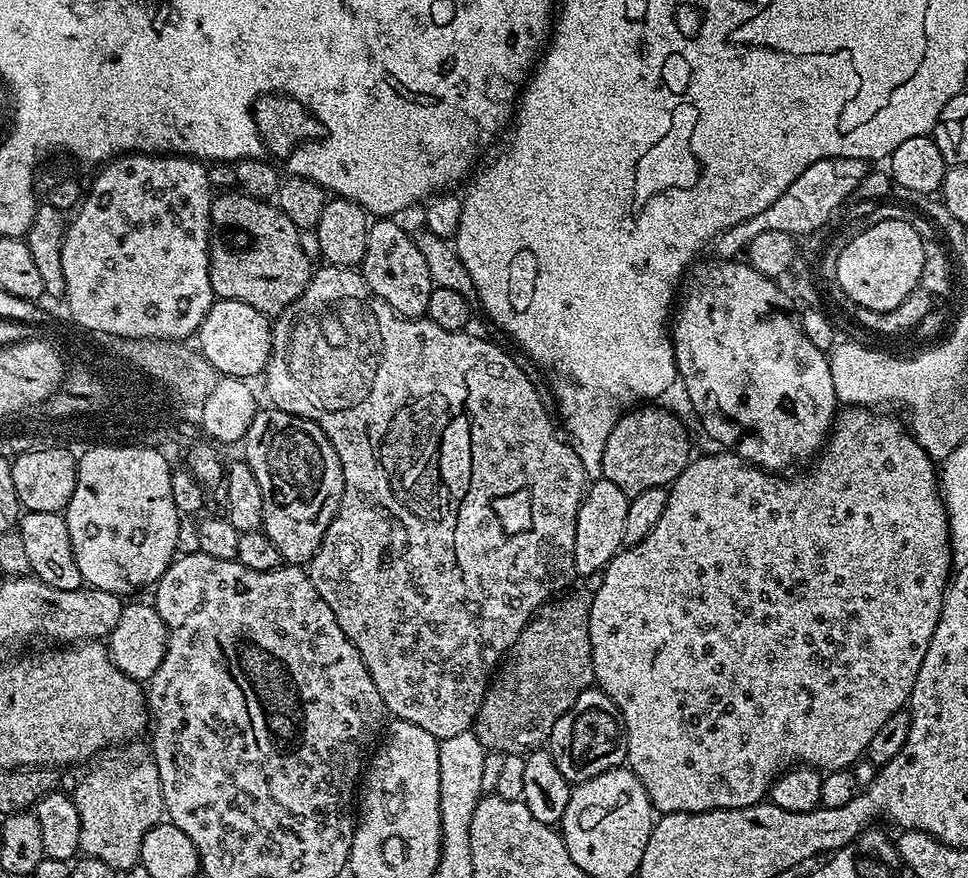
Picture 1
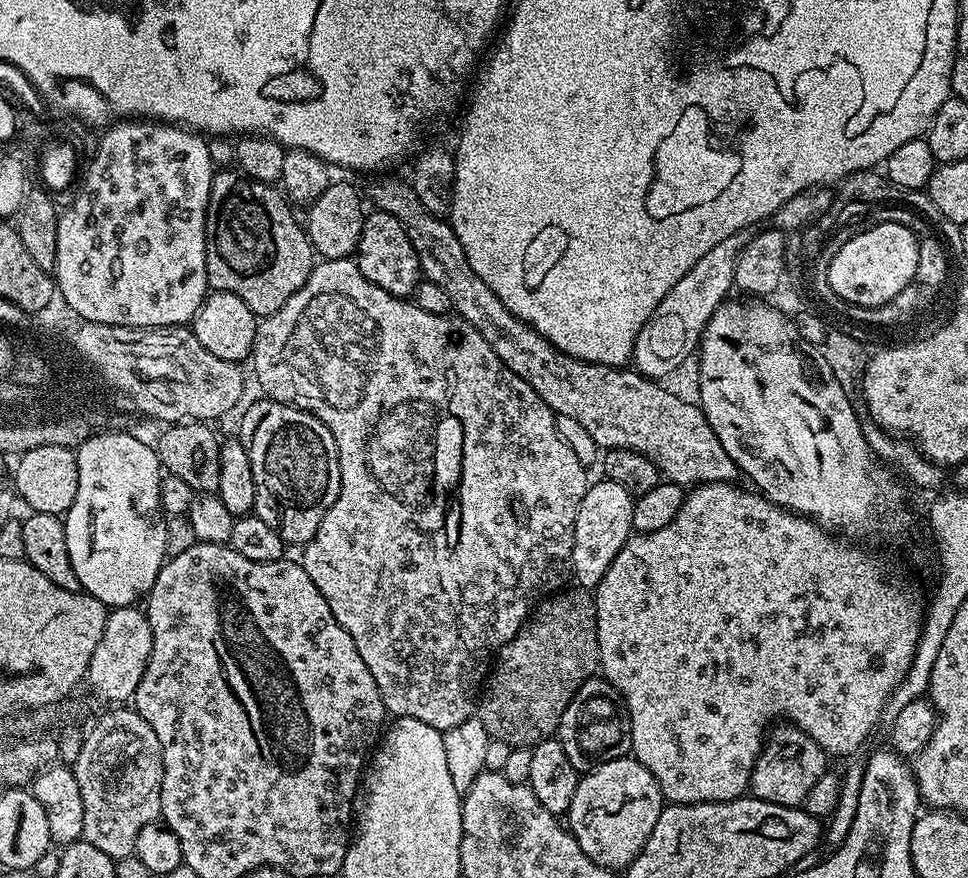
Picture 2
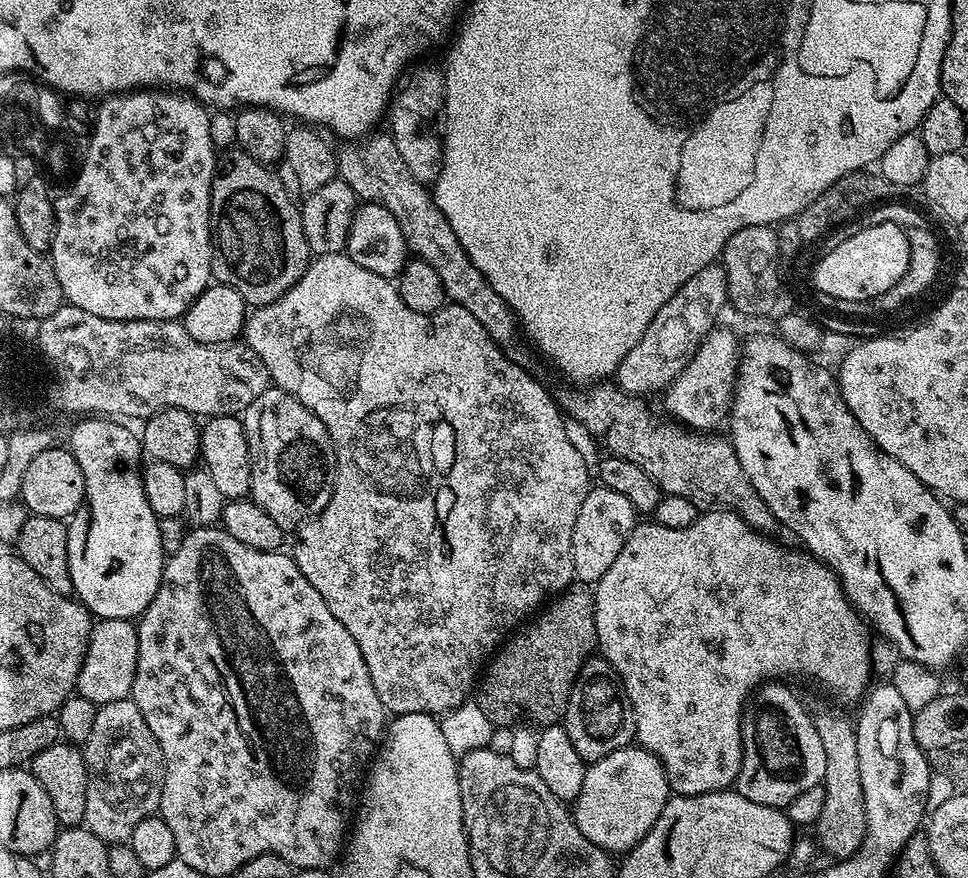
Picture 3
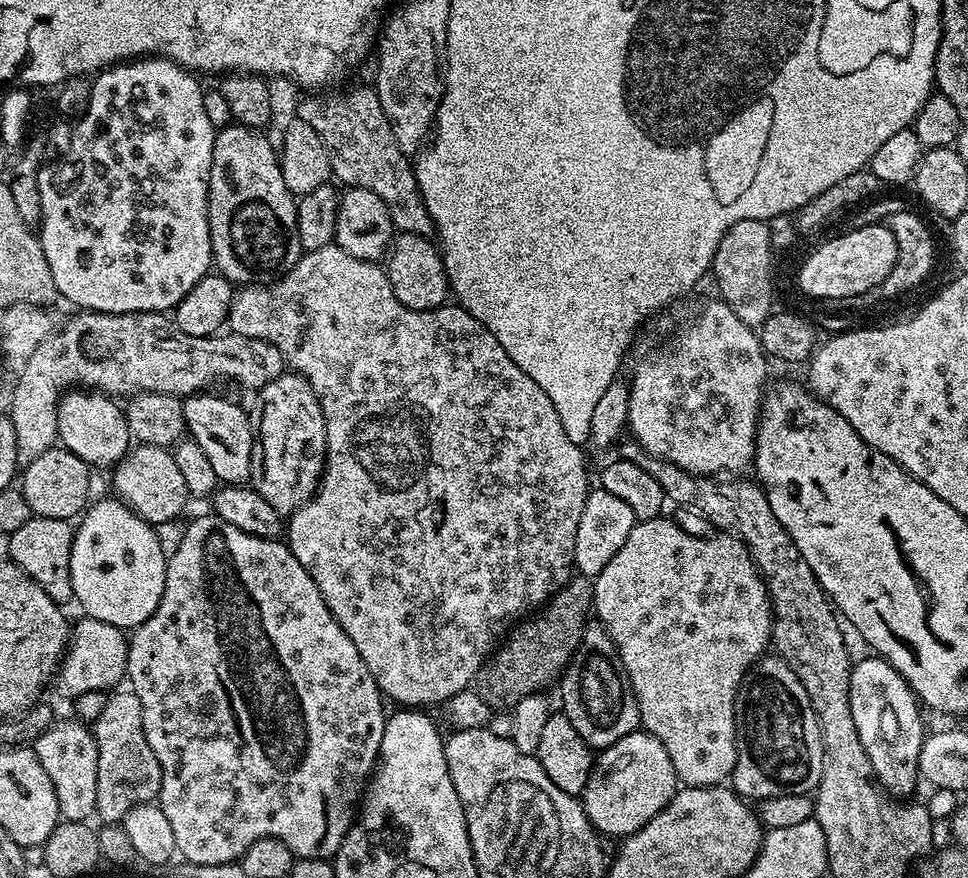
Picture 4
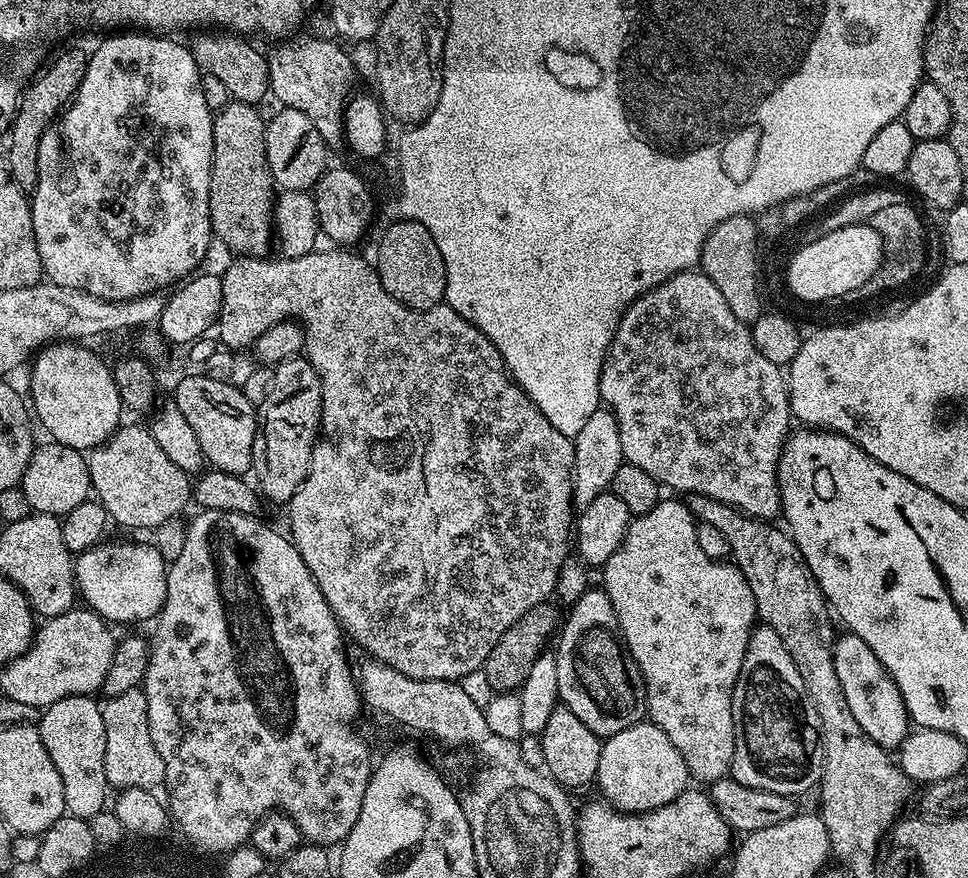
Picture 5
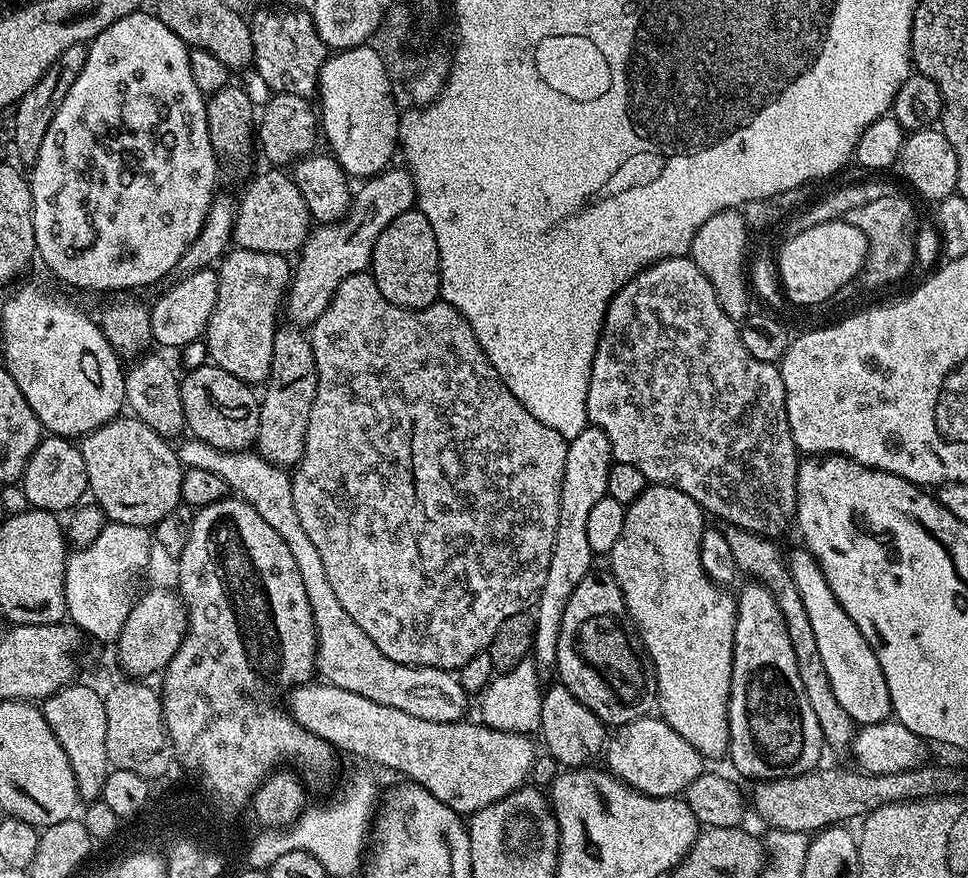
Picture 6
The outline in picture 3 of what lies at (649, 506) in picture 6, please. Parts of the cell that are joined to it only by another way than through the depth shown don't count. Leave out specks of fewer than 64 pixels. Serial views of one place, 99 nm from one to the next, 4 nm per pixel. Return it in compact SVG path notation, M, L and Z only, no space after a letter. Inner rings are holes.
M704 510L695 522L682 530L670 530L655 522L637 523L630 534L626 546L614 558L610 570L602 574L594 586L596 602L596 642L599 655L610 662L610 666L620 676L626 694L636 715L636 740L639 747L653 752L662 762L668 779L669 789L682 796L701 796L707 792L723 792L736 783L736 775L742 762L742 734L740 719L753 693L765 682L788 676L809 676L846 703L855 705L863 701L872 676L872 644L868 641L869 625L857 612L844 592L839 576L828 565L817 560L807 551L791 552L772 541L771 535L757 532L746 521L731 510Z

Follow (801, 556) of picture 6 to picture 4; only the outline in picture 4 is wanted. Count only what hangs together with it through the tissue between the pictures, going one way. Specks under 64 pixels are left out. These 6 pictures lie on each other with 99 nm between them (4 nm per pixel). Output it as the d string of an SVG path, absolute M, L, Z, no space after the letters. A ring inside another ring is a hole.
M868 654L865 660L856 660L850 674L850 714L854 714L854 726L858 726L858 738L862 738L862 750L870 758L872 773L885 793L908 798L916 788L919 770L920 747L926 737L926 729L920 721L921 705L908 681L885 660Z

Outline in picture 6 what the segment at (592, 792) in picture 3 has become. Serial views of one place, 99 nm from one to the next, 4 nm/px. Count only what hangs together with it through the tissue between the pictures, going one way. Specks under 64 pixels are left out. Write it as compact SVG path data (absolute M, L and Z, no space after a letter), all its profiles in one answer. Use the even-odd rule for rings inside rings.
M649 714L629 724L621 724L611 733L606 744L607 771L624 784L647 796L680 796L685 788L705 771L706 760L678 730L674 730L663 718Z

